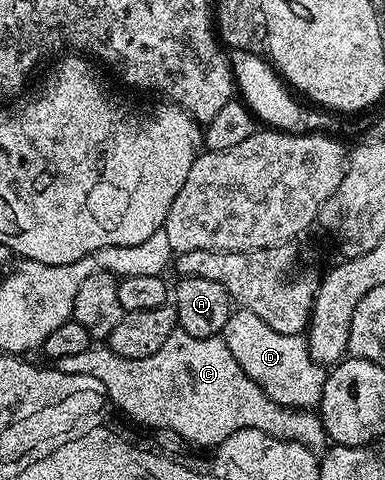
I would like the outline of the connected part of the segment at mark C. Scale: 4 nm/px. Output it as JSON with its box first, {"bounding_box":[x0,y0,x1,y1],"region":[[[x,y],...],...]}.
{"bounding_box":[58,327,328,451],"region":[[[177,327],[170,339],[166,339],[166,343],[162,343],[162,347],[154,351],[154,355],[146,355],[146,359],[122,359],[122,355],[118,355],[113,349],[93,347],[82,351],[82,355],[66,355],[58,362],[58,368],[64,373],[74,375],[94,375],[94,379],[98,379],[98,383],[106,387],[113,406],[125,418],[133,417],[138,424],[149,425],[152,429],[169,429],[192,445],[215,447],[221,445],[230,435],[234,435],[234,431],[243,429],[266,431],[268,435],[274,435],[283,441],[302,443],[313,451],[323,450],[328,441],[328,432],[324,430],[324,424],[315,412],[284,408],[272,401],[262,387],[252,381],[239,366],[238,360],[234,359],[220,335],[195,337]]]}

